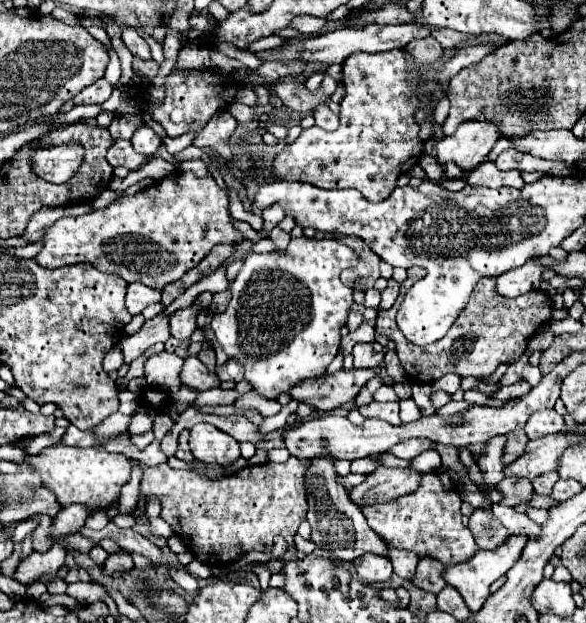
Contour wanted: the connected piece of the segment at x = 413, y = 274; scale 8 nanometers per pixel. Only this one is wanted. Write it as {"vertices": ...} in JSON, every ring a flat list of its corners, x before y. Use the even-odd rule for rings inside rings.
{"vertices":[[413,266,407,269,407,278,402,285,400,285,400,295,404,295,404,291,408,291,410,287,418,280,426,275,426,271,418,266]]}

